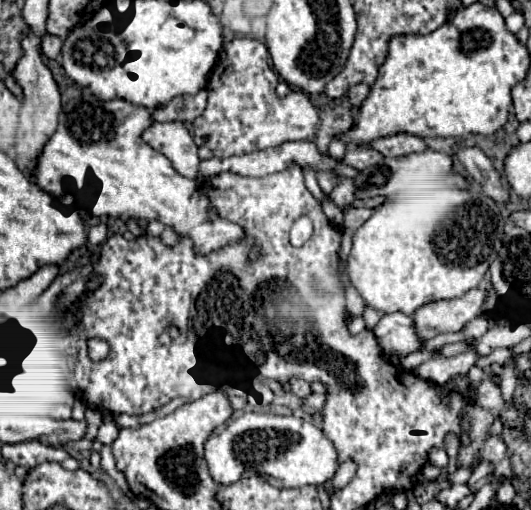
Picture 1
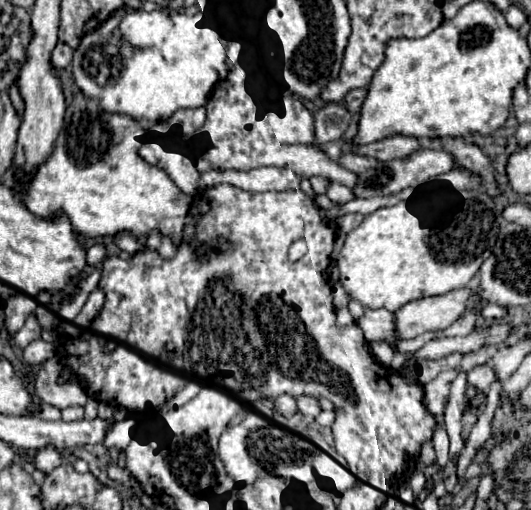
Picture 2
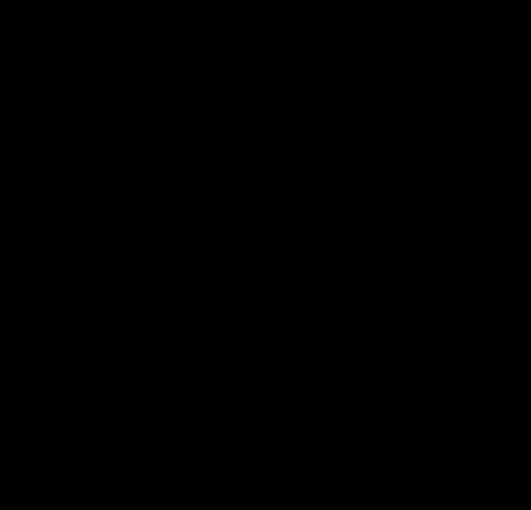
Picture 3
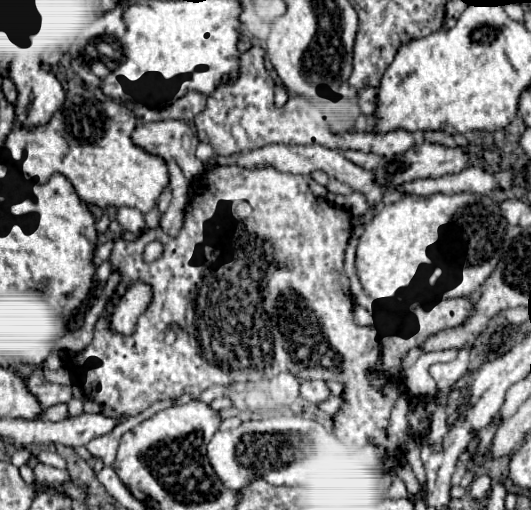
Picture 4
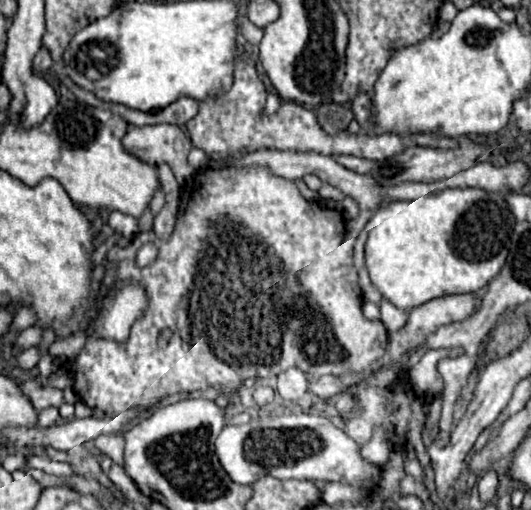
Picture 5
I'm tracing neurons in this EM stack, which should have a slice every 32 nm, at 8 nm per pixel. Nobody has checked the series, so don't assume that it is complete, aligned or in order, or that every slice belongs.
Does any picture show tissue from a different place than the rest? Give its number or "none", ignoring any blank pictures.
none

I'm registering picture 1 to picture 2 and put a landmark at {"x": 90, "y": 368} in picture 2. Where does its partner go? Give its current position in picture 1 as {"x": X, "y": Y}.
{"x": 79, "y": 370}

